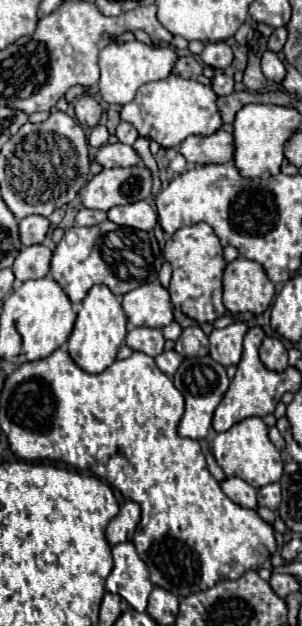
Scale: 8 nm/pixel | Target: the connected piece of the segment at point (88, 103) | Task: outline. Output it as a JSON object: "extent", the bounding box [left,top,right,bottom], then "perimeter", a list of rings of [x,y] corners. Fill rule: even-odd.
{"extent":[75,95,103,127],"perimeter":[[[81,95],[81,97],[75,101],[75,115],[77,115],[77,121],[79,121],[81,125],[95,127],[95,125],[99,125],[99,121],[101,121],[103,107],[101,107],[91,95]]]}

